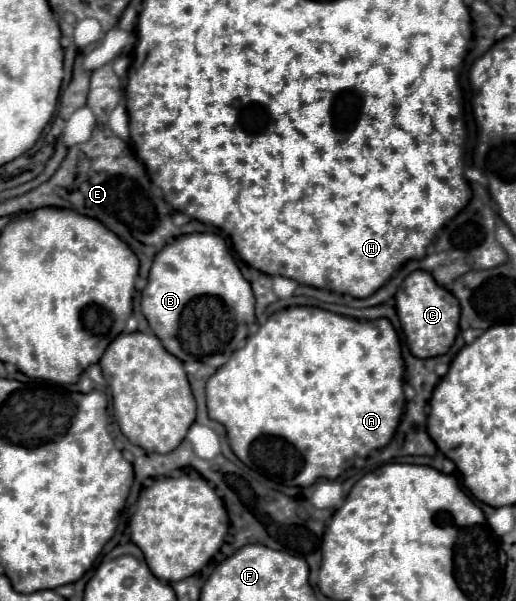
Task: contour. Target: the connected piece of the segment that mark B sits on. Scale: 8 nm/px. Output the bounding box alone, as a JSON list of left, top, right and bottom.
[141,233,255,361]

